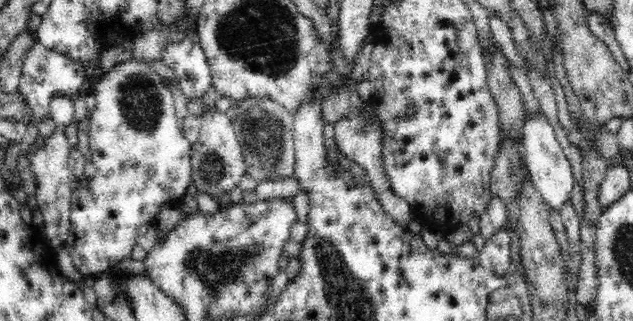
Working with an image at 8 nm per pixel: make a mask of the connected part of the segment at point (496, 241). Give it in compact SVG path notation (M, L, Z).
M500 228L489 240L486 240L479 254L480 263L484 268L502 275L512 271L510 262L510 233Z

